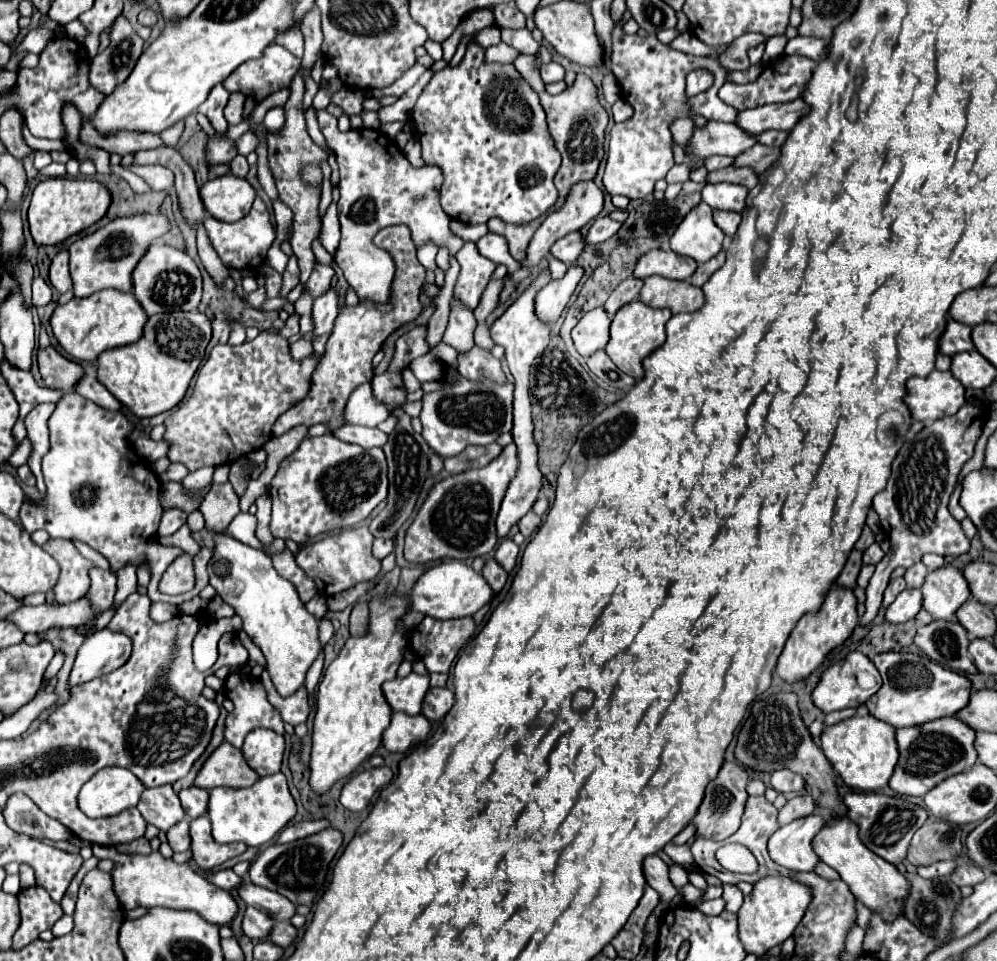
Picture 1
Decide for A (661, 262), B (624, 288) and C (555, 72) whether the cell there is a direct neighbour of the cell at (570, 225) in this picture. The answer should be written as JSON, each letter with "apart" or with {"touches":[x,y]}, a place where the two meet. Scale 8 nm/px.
{"A":"apart","B":"apart","C":"apart"}

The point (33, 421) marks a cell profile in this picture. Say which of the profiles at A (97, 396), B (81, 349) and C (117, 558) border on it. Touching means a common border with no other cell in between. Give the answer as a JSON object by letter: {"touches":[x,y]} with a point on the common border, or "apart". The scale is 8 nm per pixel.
{"A":"apart","B":"apart","C":{"touches":[47,451]}}

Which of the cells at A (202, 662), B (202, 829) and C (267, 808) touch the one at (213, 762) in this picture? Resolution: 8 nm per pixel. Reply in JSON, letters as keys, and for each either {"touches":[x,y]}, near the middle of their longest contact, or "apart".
{"A":"apart","B":"apart","C":{"touches":[234,787]}}

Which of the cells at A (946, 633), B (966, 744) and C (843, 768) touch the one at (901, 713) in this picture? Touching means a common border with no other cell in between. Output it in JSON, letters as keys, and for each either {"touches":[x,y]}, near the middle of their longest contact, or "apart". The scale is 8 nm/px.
{"A":{"touches":[942,665]},"B":{"touches":[927,722]},"C":{"touches":[881,719]}}

